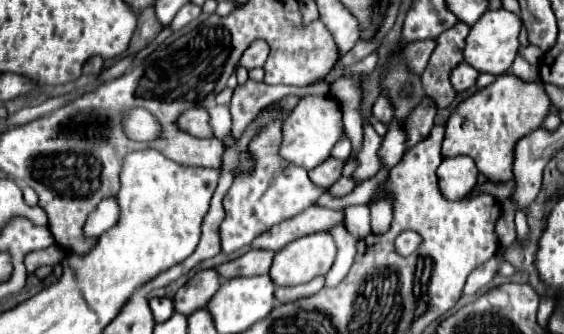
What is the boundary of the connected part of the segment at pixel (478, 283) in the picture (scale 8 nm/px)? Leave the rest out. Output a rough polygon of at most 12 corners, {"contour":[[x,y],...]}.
{"contour":[[498,260],[486,264],[468,276],[464,294],[476,294],[498,274]]}

